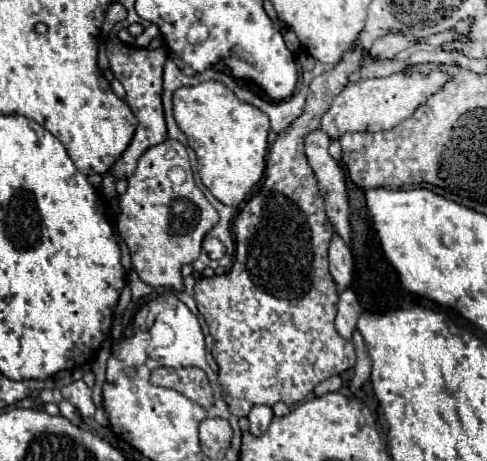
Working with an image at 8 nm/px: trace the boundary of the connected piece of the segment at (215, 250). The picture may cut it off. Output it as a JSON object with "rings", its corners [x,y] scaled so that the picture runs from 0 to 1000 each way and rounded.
{"rings":[[[423,514],[415,536],[419,536],[419,544],[427,549],[431,562],[456,562],[460,549],[464,549],[464,536],[448,518],[439,518],[439,514]]]}

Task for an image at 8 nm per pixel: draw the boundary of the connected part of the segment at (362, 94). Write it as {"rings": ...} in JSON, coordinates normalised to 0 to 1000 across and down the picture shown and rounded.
{"rings":[[[891,154],[883,163],[862,158],[813,158],[784,171],[752,171],[735,180],[715,180],[698,206],[686,210],[678,236],[661,249],[657,280],[682,302],[694,306],[710,289],[739,289],[739,284],[793,284],[809,280],[821,262],[838,258],[862,223],[887,202],[895,202],[920,163],[908,154]]]}

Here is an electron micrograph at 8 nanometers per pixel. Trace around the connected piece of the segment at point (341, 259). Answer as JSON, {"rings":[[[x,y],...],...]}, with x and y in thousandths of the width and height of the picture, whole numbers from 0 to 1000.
{"rings":[[[694,505],[682,510],[678,523],[678,592],[694,618],[698,631],[706,631],[719,610],[723,610],[723,588],[727,588],[727,562],[723,562],[723,544],[719,536],[702,523],[702,514]]]}

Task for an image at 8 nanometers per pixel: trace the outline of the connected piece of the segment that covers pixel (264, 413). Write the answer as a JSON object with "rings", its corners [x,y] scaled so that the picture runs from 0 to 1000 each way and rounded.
{"rings":[[[526,879],[526,883],[517,883],[517,892],[509,896],[513,939],[526,944],[526,948],[534,948],[550,931],[550,922],[559,918],[559,909],[563,909],[559,883],[550,883],[550,879]]]}

